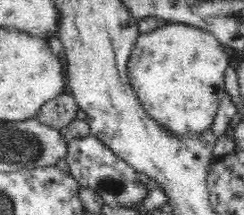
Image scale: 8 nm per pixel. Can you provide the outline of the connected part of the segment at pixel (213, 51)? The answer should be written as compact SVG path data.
M168 23L148 34L140 34L127 67L128 79L139 103L148 116L166 128L174 137L186 139L212 126L218 105L225 92L228 54L210 32L184 23Z

